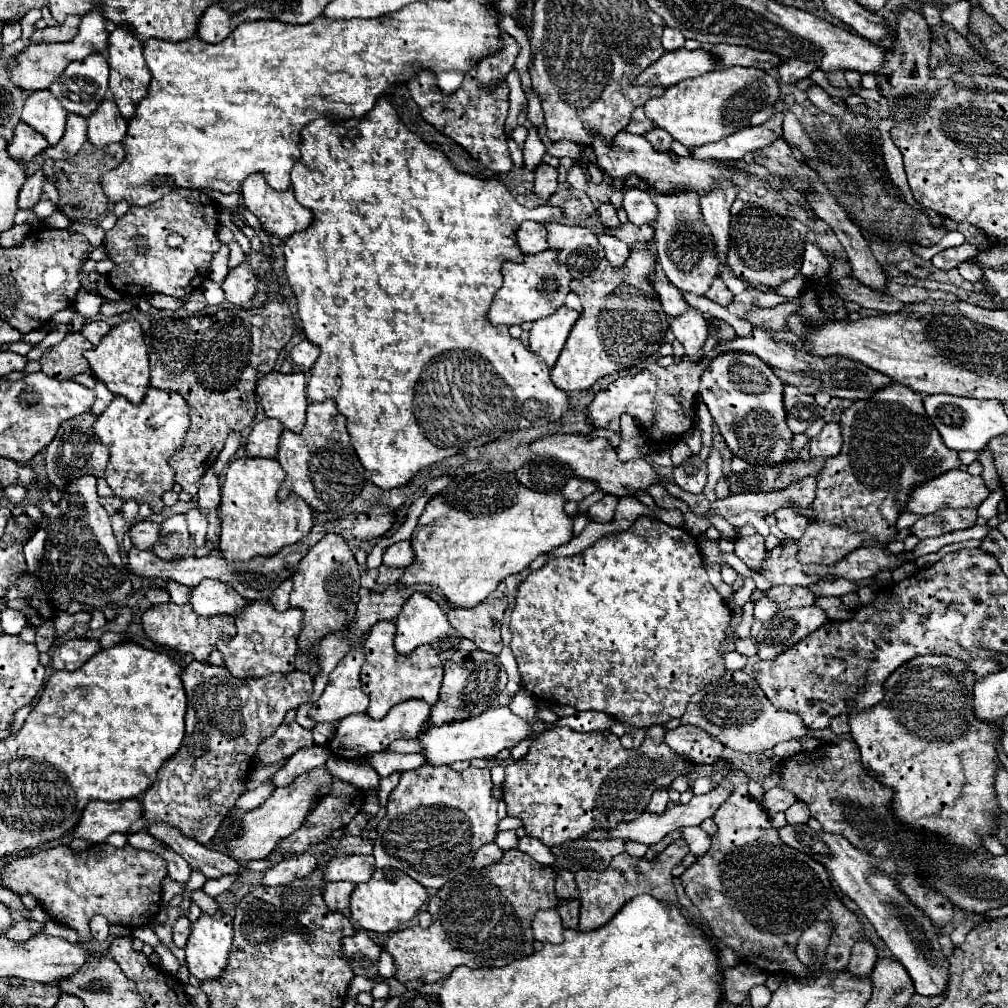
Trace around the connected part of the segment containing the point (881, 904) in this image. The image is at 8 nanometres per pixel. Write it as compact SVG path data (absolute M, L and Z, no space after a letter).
M785 824L783 828L779 828L779 838L787 846L809 854L811 858L821 862L831 872L831 876L835 878L839 888L863 910L863 914L875 926L877 934L887 944L891 954L907 968L909 976L913 978L917 994L935 996L947 988L947 984L949 984L947 966L949 964L947 964L947 958L941 954L935 926L929 922L927 916L923 916L907 900L907 896L903 892L897 890L895 882L889 876L875 872L875 866L873 866L875 862L869 854L865 854L863 850L857 850L839 834L829 834L823 830L817 832L817 830L809 828L807 824L803 824L803 826Z

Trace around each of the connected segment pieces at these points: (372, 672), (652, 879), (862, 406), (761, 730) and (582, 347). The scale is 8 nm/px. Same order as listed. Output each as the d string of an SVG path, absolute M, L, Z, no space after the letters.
M381 620L377 622L367 640L365 640L365 664L361 670L361 686L363 692L369 696L371 704L367 714L375 720L385 718L387 712L405 700L425 700L429 706L435 706L439 698L441 678L443 678L443 664L431 646L419 646L409 656L399 656L393 646L395 638L395 622Z
M677 840L669 844L659 856L653 860L643 860L643 858L633 858L629 854L619 854L611 860L609 868L603 872L595 870L581 870L575 874L577 886L579 886L579 900L581 900L581 918L579 918L579 930L595 930L603 924L607 924L615 912L621 910L625 902L629 902L637 894L651 894L663 902L677 902L675 888L673 888L673 876L671 868L683 860L683 856L689 852L685 840Z
M891 384L889 388L879 390L867 402L853 402L851 408L843 412L839 426L843 434L843 448L837 456L827 458L825 468L817 474L817 496L811 504L815 510L815 522L825 524L827 528L807 528L807 532L799 538L799 560L807 564L835 564L839 558L859 548L865 538L877 538L879 542L893 540L897 534L895 522L901 514L899 510L907 502L907 492L925 480L961 466L957 452L943 444L939 432L927 418L921 394L901 384Z
M745 670L725 672L719 682L711 682L711 686L705 686L699 690L699 694L693 694L687 704L687 712L681 716L681 724L699 726L723 746L747 754L765 752L783 740L801 738L807 732L797 714L773 708L755 678Z
M635 242L621 268L613 268L603 260L591 276L571 282L571 292L581 298L583 314L575 322L557 364L551 368L557 388L565 392L587 390L603 376L639 366L667 342L669 320L649 282L649 274L655 272L657 262L651 244Z

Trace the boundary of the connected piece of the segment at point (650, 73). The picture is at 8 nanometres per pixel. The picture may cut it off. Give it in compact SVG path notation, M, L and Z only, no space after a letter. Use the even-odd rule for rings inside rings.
M679 48L675 52L663 54L657 62L653 62L647 70L643 70L635 78L635 86L661 86L669 88L685 78L701 76L709 70L715 70L717 64L713 62L711 54L701 50L685 50Z

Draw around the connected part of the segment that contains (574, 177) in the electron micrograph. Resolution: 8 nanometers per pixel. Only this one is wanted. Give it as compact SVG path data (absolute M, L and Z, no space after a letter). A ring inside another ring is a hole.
M575 164L575 166L571 168L569 176L567 176L567 182L569 182L575 190L587 192L587 188L589 188L589 174L587 174L579 164Z

